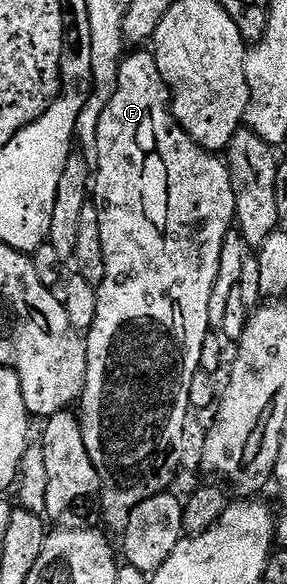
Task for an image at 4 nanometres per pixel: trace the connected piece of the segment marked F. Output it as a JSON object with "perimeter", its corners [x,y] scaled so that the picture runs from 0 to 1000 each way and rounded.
{"perimeter":[[[467,87],[456,98],[449,92],[415,111],[404,156],[390,170],[376,170],[362,197],[348,197],[348,217],[334,217],[334,252],[324,267],[341,269],[341,291],[334,286],[321,296],[321,348],[348,368],[348,416],[362,416],[362,478],[334,491],[334,546],[293,577],[307,635],[279,682],[279,719],[300,777],[310,779],[341,813],[345,839],[334,858],[355,863],[355,892],[376,904],[422,909],[436,906],[460,875],[488,861],[502,861],[502,854],[582,842],[596,836],[592,822],[620,803],[620,767],[631,765],[634,747],[648,741],[648,712],[666,712],[669,707],[669,649],[697,637],[711,580],[739,570],[725,546],[725,512],[735,510],[739,491],[749,490],[770,425],[822,378],[822,334],[808,327],[808,307],[784,274],[735,257],[700,255],[606,205],[596,182],[585,178],[585,154],[544,115],[537,92],[523,87]]]}

